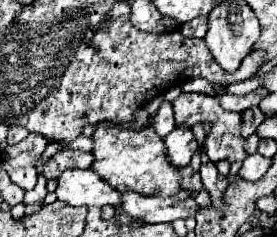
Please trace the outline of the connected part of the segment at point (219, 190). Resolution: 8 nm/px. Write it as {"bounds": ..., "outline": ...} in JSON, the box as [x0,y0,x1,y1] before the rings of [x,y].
{"bounds":[200,162,228,206],"outline":[[[212,162],[200,166],[200,176],[202,176],[204,188],[206,188],[206,190],[210,192],[210,196],[212,196],[212,202],[214,202],[216,206],[220,206],[220,200],[218,200],[218,198],[220,198],[220,194],[224,194],[224,188],[228,186],[226,176],[222,176]]]}

